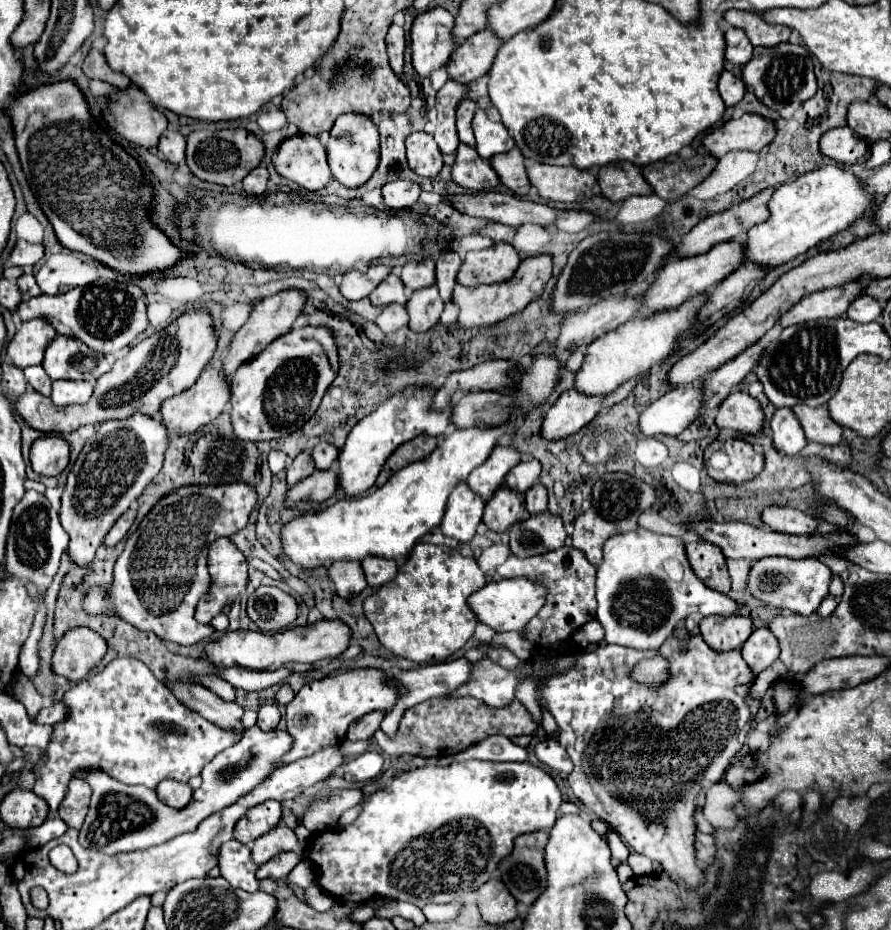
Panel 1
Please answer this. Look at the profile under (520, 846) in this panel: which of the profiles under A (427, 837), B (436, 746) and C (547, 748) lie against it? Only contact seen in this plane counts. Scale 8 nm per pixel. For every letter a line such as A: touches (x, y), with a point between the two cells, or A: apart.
A: touches (512, 845)
B: apart
C: apart

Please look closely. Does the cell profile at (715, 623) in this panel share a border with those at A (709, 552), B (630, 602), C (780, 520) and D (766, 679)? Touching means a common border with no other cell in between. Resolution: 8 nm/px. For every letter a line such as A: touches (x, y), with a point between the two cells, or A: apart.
A: apart
B: touches (721, 614)
C: apart
D: apart

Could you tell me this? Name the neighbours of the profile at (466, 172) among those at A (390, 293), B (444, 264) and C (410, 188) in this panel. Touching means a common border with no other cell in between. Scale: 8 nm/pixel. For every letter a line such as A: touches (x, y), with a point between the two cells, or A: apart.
A: apart
B: apart
C: apart

